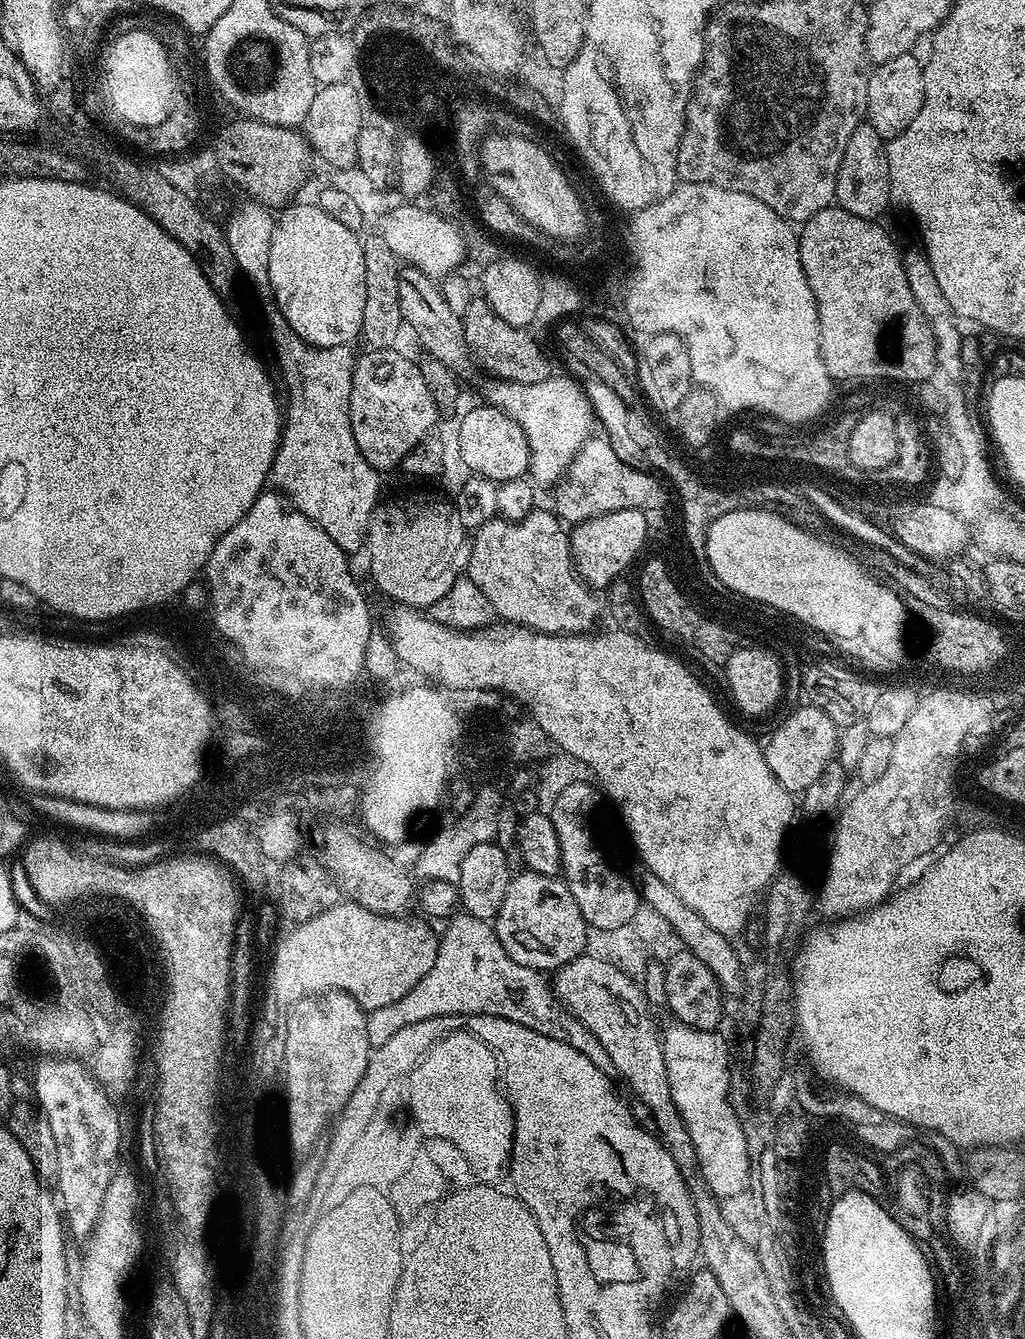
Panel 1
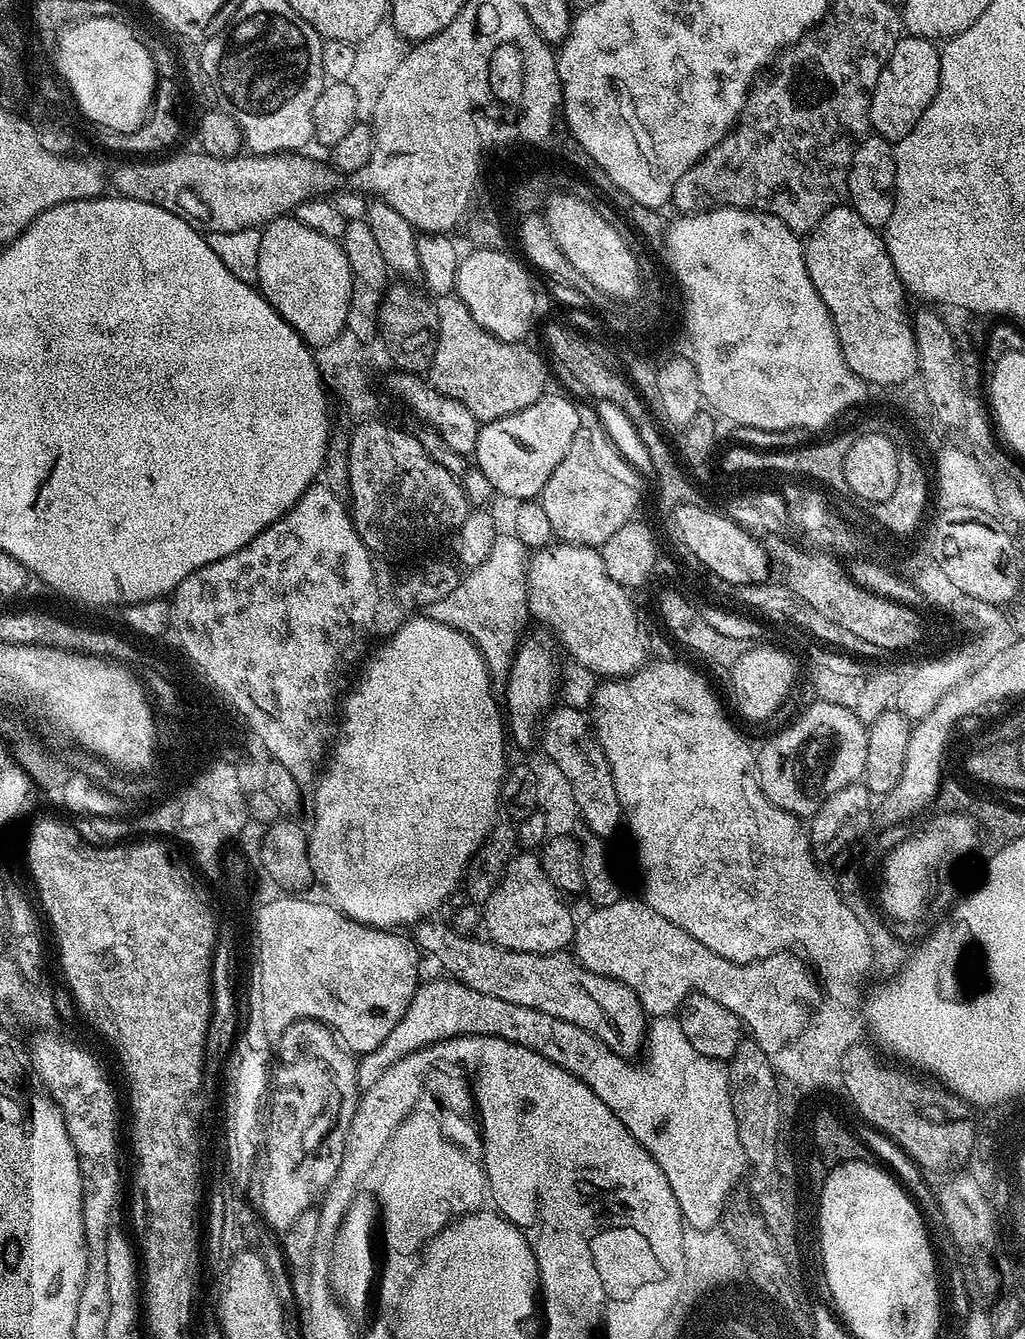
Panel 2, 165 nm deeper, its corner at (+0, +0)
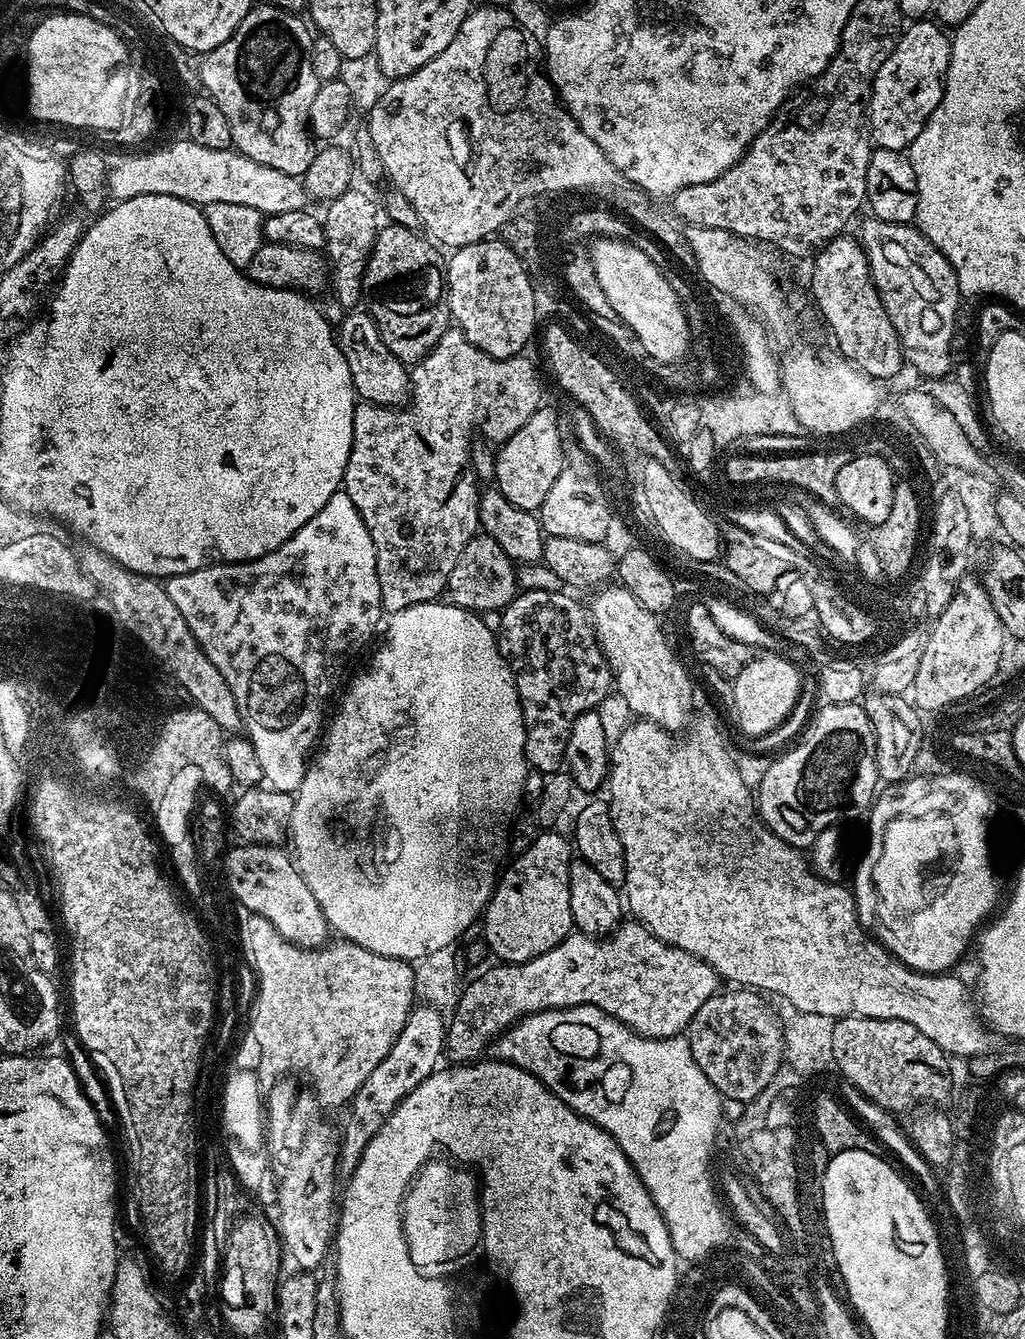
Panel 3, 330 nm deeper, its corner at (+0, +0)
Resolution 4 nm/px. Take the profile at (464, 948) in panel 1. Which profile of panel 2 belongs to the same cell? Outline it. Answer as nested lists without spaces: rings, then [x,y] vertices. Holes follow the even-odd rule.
[[[453,978],[443,979],[425,979],[410,1006],[406,1006],[406,1014],[398,1018],[398,1026],[386,1034],[382,1046],[359,1057],[356,1081],[361,1093],[370,1090],[396,1060],[454,1036],[498,1036],[526,1046],[586,1082],[614,1110],[622,1126],[634,1134],[658,1162],[662,1174],[666,1174],[685,1225],[697,1233],[708,1233],[716,1220],[717,1208],[721,1208],[721,1197],[732,1194],[735,1184],[744,1173],[746,1176],[732,1108],[729,1069],[721,1061],[698,1054],[690,1046],[690,1038],[680,1036],[682,1026],[676,1028],[672,1024],[672,1064],[664,1064],[664,1060],[649,1064],[644,1060],[637,1068],[631,1068],[625,1057],[613,1052],[598,1037],[560,1017],[480,993]]]

